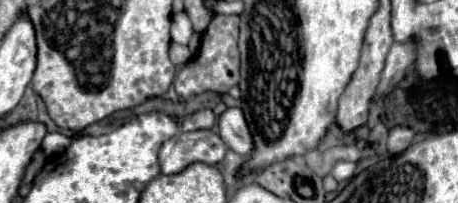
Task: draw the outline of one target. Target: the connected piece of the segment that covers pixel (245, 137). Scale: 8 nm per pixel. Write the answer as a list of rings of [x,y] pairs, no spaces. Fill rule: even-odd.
[[[228,108],[220,120],[220,138],[226,142],[226,146],[230,150],[234,150],[236,154],[248,154],[252,150],[252,138],[244,120],[244,114],[240,108]]]

